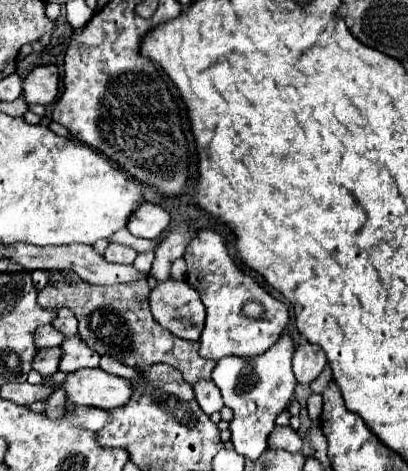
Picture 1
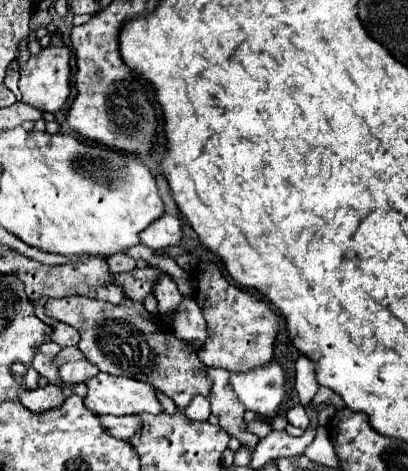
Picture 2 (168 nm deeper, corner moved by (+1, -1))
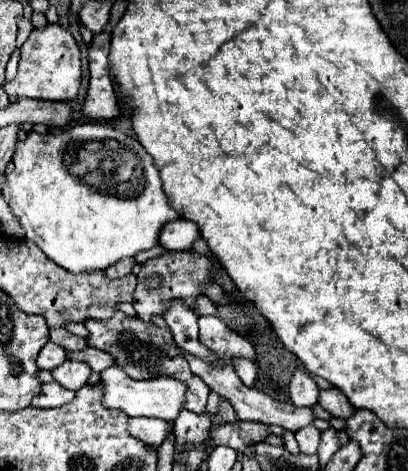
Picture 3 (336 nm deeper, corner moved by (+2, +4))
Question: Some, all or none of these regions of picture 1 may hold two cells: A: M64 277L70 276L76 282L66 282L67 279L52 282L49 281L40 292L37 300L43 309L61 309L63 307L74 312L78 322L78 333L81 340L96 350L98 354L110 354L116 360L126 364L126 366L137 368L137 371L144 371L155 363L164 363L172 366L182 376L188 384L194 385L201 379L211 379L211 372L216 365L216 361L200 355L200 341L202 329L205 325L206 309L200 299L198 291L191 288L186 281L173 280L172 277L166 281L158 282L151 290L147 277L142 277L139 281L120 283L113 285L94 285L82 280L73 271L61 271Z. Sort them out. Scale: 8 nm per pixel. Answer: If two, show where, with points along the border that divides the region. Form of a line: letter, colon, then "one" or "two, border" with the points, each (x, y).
A: two, border (151, 290), (147, 297), (151, 316), (160, 325), (178, 337), (198, 341)

